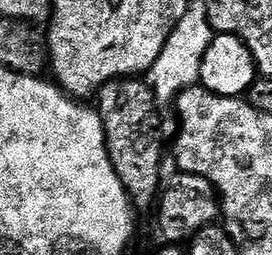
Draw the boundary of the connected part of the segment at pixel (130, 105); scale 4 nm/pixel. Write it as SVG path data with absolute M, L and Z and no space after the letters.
M140 76L120 77L109 81L95 94L95 108L105 132L105 146L121 186L138 206L158 196L161 177L161 113L153 86Z

